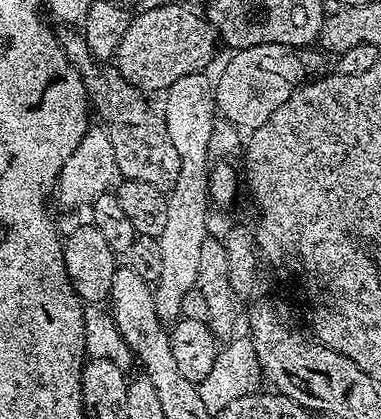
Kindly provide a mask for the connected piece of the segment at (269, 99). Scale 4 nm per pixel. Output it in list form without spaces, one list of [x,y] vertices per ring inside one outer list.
[[[256,45],[234,51],[230,61],[214,83],[217,112],[223,120],[247,131],[253,131],[268,121],[272,115],[294,94],[305,80],[304,65],[293,48],[284,45]]]

